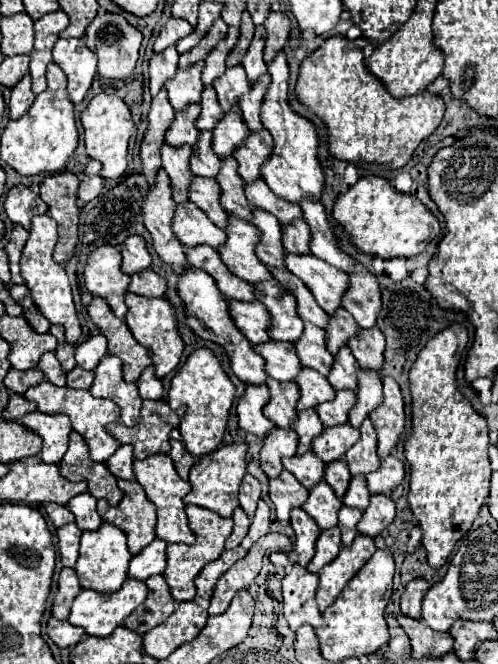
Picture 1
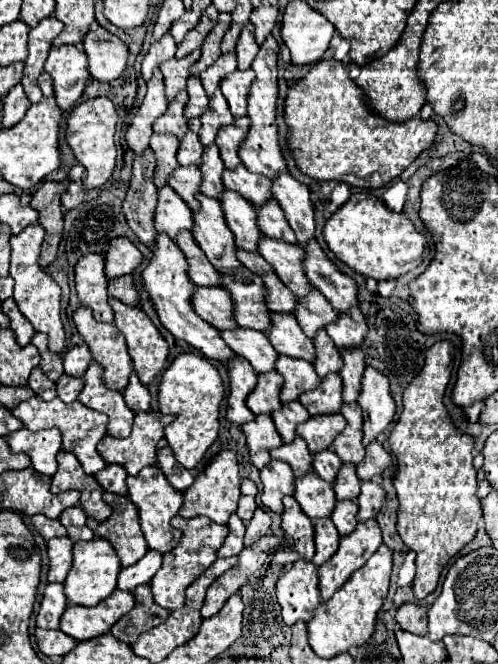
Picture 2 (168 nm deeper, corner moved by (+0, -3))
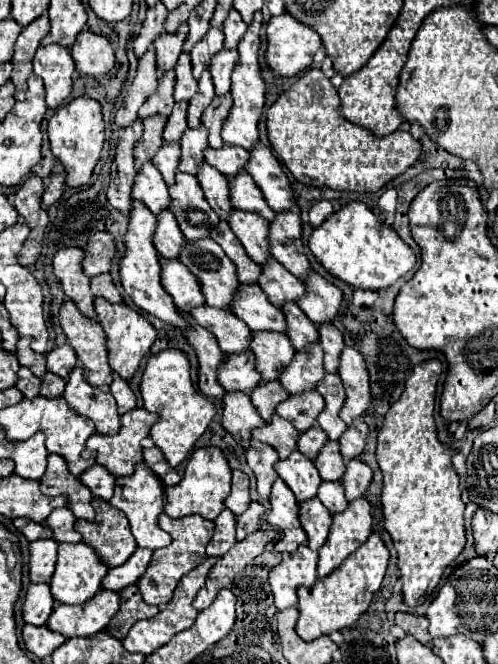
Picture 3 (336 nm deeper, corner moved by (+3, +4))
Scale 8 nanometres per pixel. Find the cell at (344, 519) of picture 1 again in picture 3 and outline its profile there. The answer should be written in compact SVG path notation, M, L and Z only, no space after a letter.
M322 482L322 486L318 488L318 498L332 514L344 512L348 508L344 486L340 486L340 482Z

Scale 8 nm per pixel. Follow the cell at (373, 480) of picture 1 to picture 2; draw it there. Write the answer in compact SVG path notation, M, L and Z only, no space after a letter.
M371 441L365 447L365 459L363 463L357 463L357 477L361 481L371 481L371 479L379 479L381 471L385 471L387 467L391 467L391 455L381 447L381 443Z

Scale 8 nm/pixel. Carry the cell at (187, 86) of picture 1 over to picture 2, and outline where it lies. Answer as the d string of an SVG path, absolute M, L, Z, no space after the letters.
M195 49L193 53L189 53L187 57L183 59L169 59L169 61L163 61L163 65L159 65L163 77L165 77L165 95L169 101L175 99L175 95L185 89L185 81L187 81L187 75L189 75L189 67L201 57L201 51Z

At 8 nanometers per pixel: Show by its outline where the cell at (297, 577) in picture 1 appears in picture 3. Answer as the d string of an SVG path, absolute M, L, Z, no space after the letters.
M300 546L296 552L288 554L278 566L270 572L270 588L274 592L274 604L278 610L298 608L298 586L314 586L318 552L312 552L308 546Z

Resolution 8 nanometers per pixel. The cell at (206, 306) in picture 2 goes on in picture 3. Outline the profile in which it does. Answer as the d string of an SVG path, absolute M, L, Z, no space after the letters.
M164 260L164 288L166 292L172 296L172 300L176 300L178 308L184 312L190 312L198 306L206 306L204 294L202 294L202 284L200 280L196 280L196 276L178 260Z

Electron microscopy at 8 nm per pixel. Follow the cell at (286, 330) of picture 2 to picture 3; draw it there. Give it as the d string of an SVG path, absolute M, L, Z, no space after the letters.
M240 286L240 296L236 296L236 304L232 312L246 322L254 332L288 332L286 316L276 306L270 304L268 296L260 286Z

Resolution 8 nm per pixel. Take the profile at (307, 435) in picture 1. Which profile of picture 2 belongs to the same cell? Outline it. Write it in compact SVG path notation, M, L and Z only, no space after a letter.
M299 401L283 403L283 407L279 411L275 411L275 415L271 415L283 443L291 443L295 439L295 427L299 423L305 423L307 417L309 417L309 413Z

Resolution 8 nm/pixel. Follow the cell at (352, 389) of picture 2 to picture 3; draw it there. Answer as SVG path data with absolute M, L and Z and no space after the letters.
M322 324L318 330L320 330L320 344L324 348L324 368L330 374L338 374L340 354L344 350L344 336L334 324Z

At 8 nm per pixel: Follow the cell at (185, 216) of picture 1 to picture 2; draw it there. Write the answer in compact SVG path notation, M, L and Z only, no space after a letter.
M169 185L157 189L159 195L159 203L155 207L155 227L161 233L167 233L171 239L177 237L179 231L183 229L191 229L193 227L193 211L187 207L187 203L183 203L183 199L179 199L179 195L175 195L175 191L171 191Z

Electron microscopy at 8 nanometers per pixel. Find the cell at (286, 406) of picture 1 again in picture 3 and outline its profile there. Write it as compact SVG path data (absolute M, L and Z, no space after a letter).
M242 352L242 354L228 354L228 364L224 364L224 372L220 372L220 384L224 384L226 392L244 392L250 394L256 386L262 382L262 374L256 370L256 356L252 352Z

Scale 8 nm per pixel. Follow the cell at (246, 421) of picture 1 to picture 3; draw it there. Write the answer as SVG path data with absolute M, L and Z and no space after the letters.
M190 328L188 332L184 332L184 336L188 338L188 342L194 346L196 354L198 354L198 362L200 362L200 392L212 400L222 400L224 398L224 388L218 382L218 370L226 360L226 352L218 346L216 338L212 336L212 332L208 332L206 328Z

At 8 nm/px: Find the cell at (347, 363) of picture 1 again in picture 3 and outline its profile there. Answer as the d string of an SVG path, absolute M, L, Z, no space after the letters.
M286 304L284 314L288 316L288 338L292 340L294 348L300 352L306 352L312 344L320 342L320 334L316 324L304 316L304 312L298 308L298 304Z

